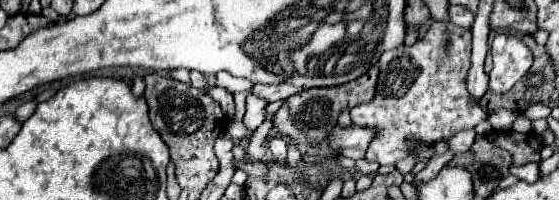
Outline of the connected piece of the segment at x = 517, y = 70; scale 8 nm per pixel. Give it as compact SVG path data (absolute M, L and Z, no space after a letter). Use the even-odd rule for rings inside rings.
M497 33L491 43L493 69L489 73L489 89L507 93L517 81L521 81L533 65L531 51L511 33Z

